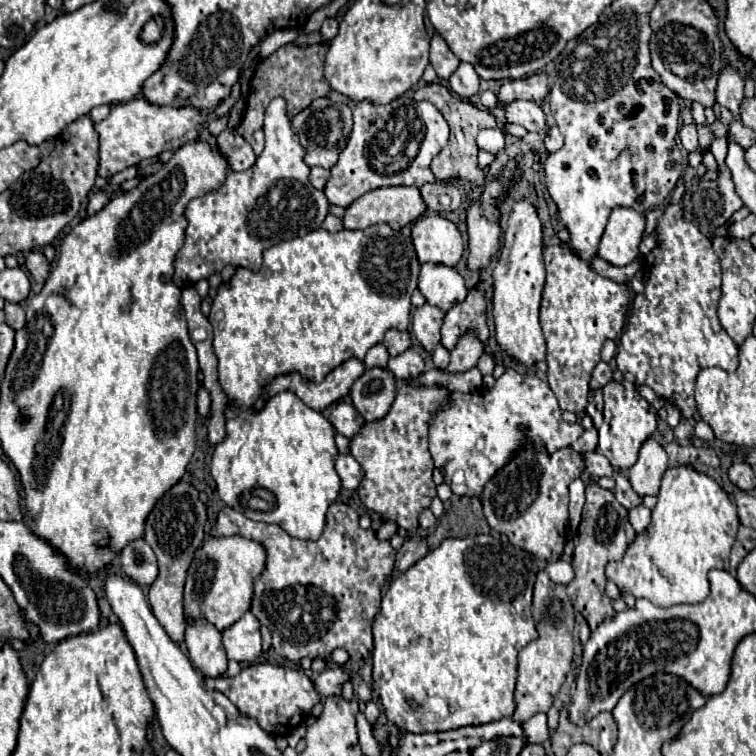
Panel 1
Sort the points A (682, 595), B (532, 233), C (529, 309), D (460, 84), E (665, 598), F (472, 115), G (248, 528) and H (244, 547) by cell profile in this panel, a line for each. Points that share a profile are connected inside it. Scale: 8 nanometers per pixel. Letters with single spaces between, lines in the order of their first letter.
A E
B C
D
F
G
H

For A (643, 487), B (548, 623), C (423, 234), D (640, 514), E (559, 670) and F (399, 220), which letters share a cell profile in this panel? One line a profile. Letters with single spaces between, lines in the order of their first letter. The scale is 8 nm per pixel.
A
B E
C
D
F

